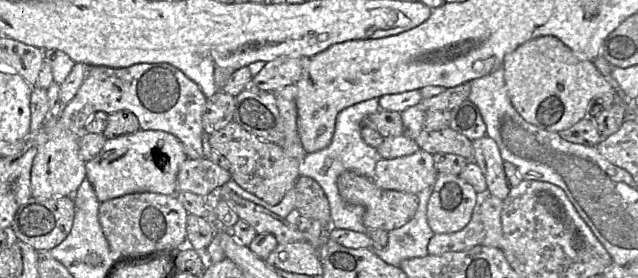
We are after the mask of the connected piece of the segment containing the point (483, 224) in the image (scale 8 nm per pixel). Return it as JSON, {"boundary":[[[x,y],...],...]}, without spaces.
{"boundary":[[[489,190],[477,193],[476,204],[469,223],[460,231],[434,234],[428,244],[430,255],[464,251],[475,246],[501,249],[501,211],[503,200]]]}

